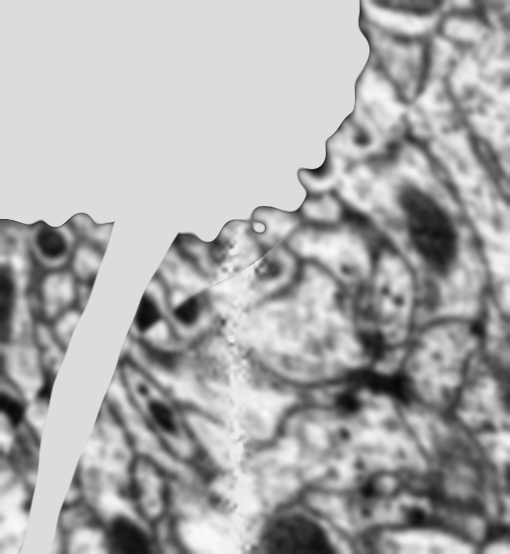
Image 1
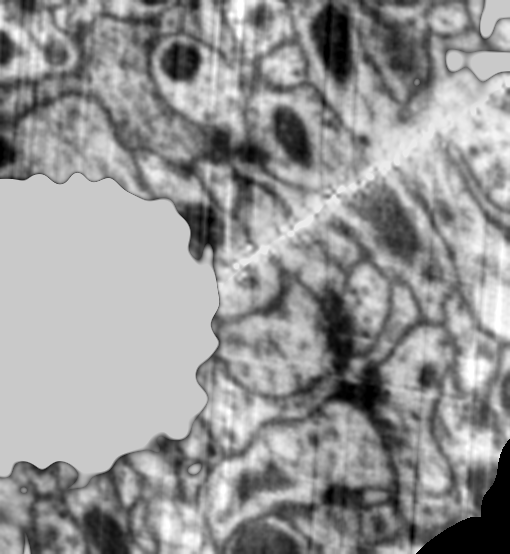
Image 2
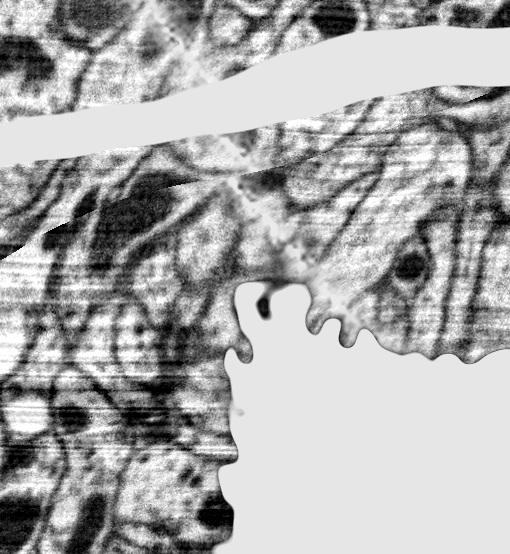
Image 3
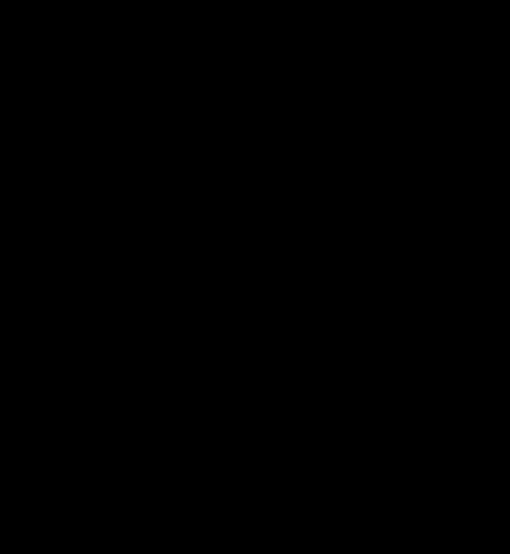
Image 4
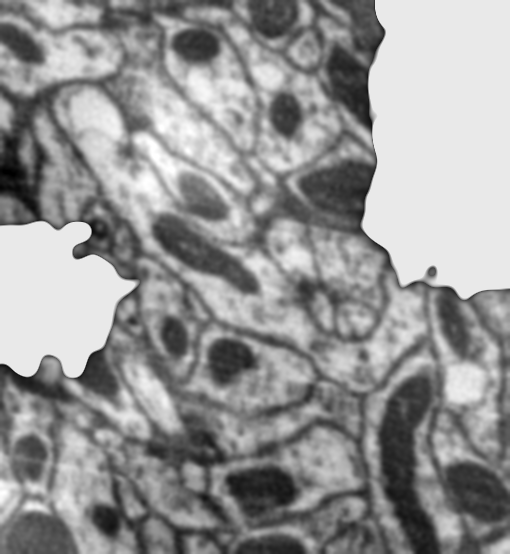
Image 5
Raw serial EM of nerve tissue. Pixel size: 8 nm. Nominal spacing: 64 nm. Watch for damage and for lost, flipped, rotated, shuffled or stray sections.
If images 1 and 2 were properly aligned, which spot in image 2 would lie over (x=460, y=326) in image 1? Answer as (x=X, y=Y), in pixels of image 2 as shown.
(x=432, y=337)

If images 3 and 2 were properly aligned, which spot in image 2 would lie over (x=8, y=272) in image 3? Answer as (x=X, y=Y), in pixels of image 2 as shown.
(x=491, y=244)

